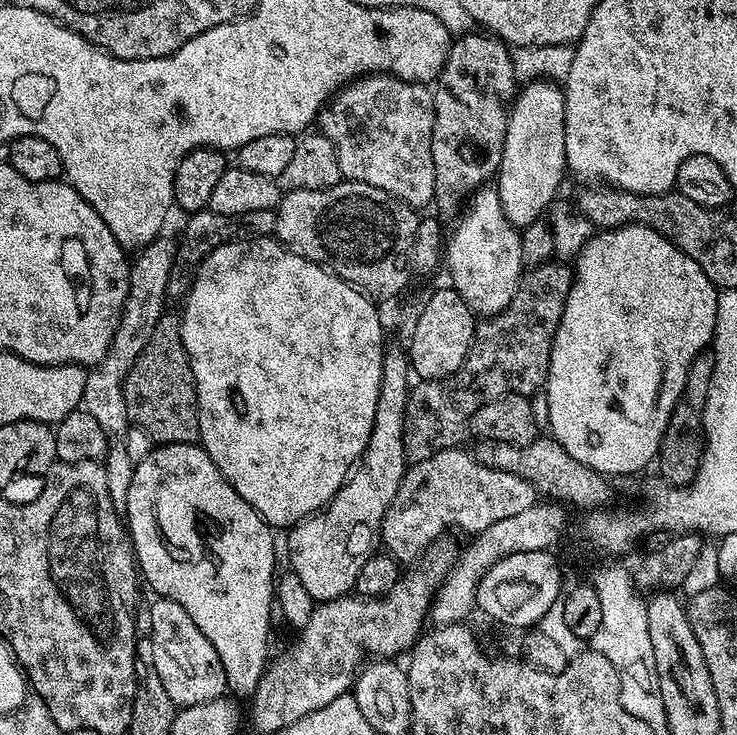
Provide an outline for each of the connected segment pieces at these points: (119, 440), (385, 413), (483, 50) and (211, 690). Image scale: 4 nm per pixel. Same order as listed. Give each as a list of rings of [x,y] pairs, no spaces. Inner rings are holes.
[[[161,234],[151,240],[144,248],[139,249],[137,260],[130,264],[130,290],[126,294],[126,302],[122,310],[122,318],[118,322],[118,330],[110,342],[110,350],[88,372],[86,390],[82,401],[86,411],[102,426],[102,434],[108,439],[107,454],[103,458],[106,474],[106,490],[110,490],[110,502],[114,502],[114,510],[122,518],[128,515],[128,499],[130,498],[130,482],[134,482],[136,465],[130,462],[130,454],[126,451],[126,434],[130,427],[126,402],[124,401],[124,383],[142,350],[146,350],[146,342],[154,334],[154,326],[166,315],[164,299],[168,296],[168,279],[172,276],[172,267],[176,264],[178,240],[175,235]]]
[[[389,343],[384,349],[382,362],[382,382],[378,386],[378,406],[374,406],[374,426],[368,439],[364,453],[353,467],[349,477],[334,494],[332,501],[319,512],[313,512],[305,520],[293,524],[288,536],[288,560],[290,570],[298,574],[302,586],[310,594],[314,602],[338,599],[349,595],[355,589],[358,570],[366,566],[366,562],[377,551],[380,540],[380,524],[384,521],[386,510],[391,506],[394,494],[398,494],[398,486],[402,482],[408,459],[404,453],[404,419],[406,418],[406,402],[410,387],[410,365],[405,345]]]
[[[473,30],[451,41],[446,62],[436,75],[431,89],[436,117],[430,142],[436,175],[434,204],[448,216],[457,215],[456,207],[465,203],[469,190],[491,181],[500,171],[508,114],[518,88],[513,59],[509,45],[499,36]]]
[[[163,598],[153,601],[153,604],[147,605],[147,609],[154,646],[154,666],[158,670],[158,678],[162,678],[162,686],[166,686],[166,694],[170,694],[172,701],[180,708],[223,697],[228,692],[226,670],[222,670],[218,650],[210,646],[210,638],[206,638],[206,634],[194,626],[190,614],[186,614],[178,602]]]

